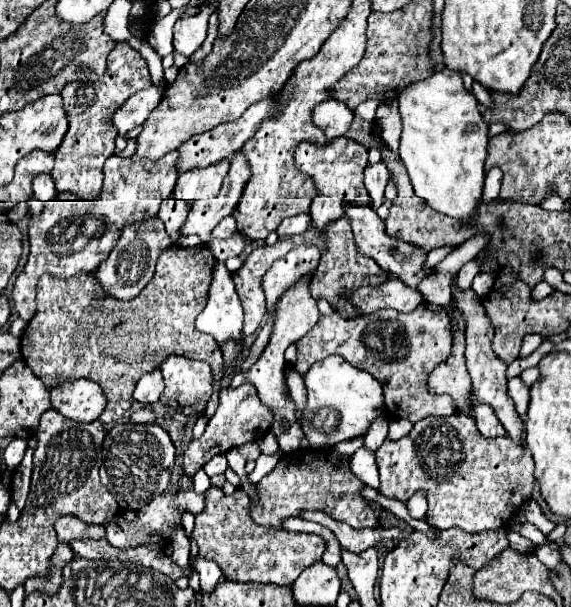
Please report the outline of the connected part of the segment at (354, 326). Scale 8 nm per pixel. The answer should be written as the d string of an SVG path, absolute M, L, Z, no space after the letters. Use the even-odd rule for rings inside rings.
M421 302L413 312L377 310L359 318L341 318L337 312L319 318L315 328L297 342L297 362L301 378L307 374L313 362L327 358L329 354L343 356L349 364L373 374L385 386L385 408L389 418L407 418L417 422L425 416L449 416L457 412L457 406L447 394L431 394L427 388L429 374L445 362L451 354L451 328L443 306Z

